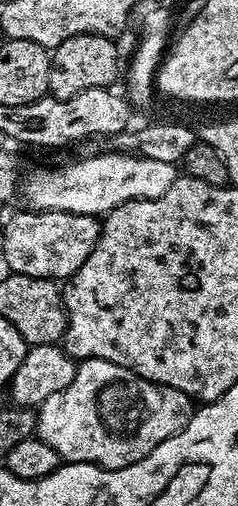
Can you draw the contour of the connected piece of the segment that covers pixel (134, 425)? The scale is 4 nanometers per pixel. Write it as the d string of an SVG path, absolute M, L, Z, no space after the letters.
M82 360L77 363L74 382L58 394L50 394L36 412L36 436L58 450L61 461L69 464L96 464L99 468L125 468L150 454L188 425L194 411L192 397L162 386L105 360Z

